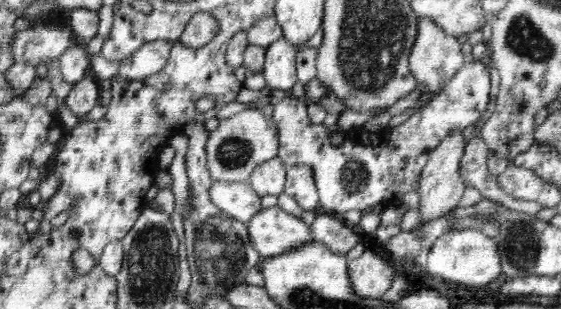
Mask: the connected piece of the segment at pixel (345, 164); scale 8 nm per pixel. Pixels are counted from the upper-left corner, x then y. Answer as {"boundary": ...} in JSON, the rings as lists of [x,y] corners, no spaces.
{"boundary":[[[467,59],[464,65],[436,92],[436,95],[418,107],[412,117],[393,128],[386,128],[373,142],[362,142],[361,140],[347,140],[339,145],[334,145],[330,139],[329,130],[323,124],[313,124],[307,114],[307,105],[303,100],[294,96],[287,96],[274,105],[272,115],[273,122],[278,128],[278,157],[288,167],[296,164],[311,165],[313,169],[313,179],[319,191],[320,206],[323,206],[329,214],[345,214],[348,210],[368,211],[375,206],[393,207],[401,203],[401,199],[407,192],[415,192],[419,188],[421,172],[429,160],[429,156],[437,145],[452,130],[465,129],[475,123],[486,110],[489,104],[489,88],[491,86],[491,76],[489,68],[483,61]]]}

